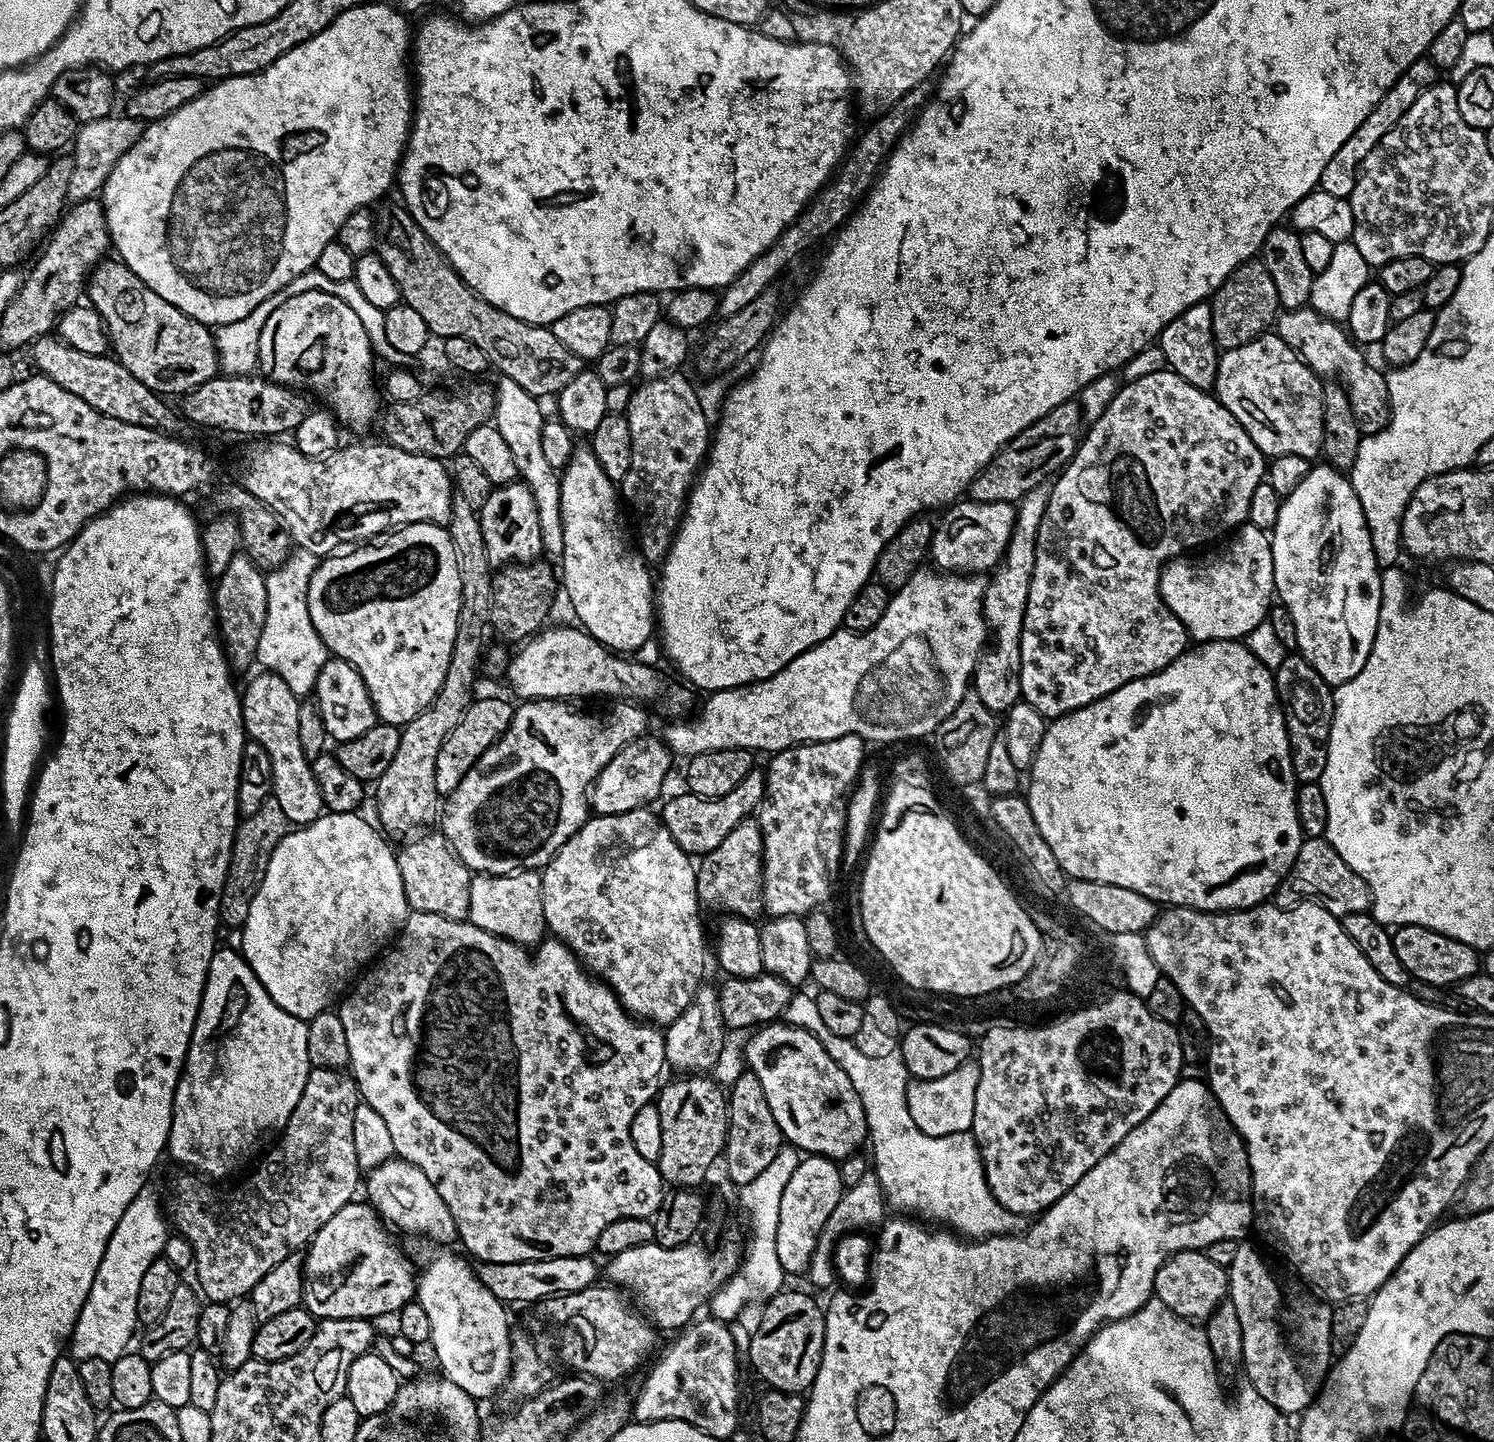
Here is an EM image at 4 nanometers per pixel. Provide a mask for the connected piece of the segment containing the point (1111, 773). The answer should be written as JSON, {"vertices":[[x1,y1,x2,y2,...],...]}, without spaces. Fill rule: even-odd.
{"vertices":[[1206,640,1197,643,1185,650,1178,658,1174,658,1174,662,1170,662,1170,666,1166,666,1149,676,1126,682,1126,686,1118,686,1118,690,1114,690,1078,710,1068,712,1064,716,1055,717,1049,723,1046,734,1042,738,1042,746,1038,746,1038,754,1034,758,1030,769,1031,776,1032,781,1029,784,1027,781,1026,784,1026,799,1030,806,1030,814,1034,814,1034,822,1038,822,1038,830,1042,830,1042,838,1046,838,1050,850,1054,850,1054,858,1058,858,1058,866,1062,866,1065,877,1073,880,1106,882,1114,886,1126,886,1126,890,1135,890,1138,894,1153,900,1158,906,1193,908,1199,912,1237,912,1240,908,1253,908,1256,904,1265,903,1275,893,1276,887,1282,882,1282,878,1286,878,1290,866,1294,866,1294,858,1298,858,1298,850,1302,843,1298,810,1296,809,1298,781,1290,758,1288,727,1284,721,1284,709,1280,707,1280,697,1276,690,1276,678,1273,669,1262,666,1262,662,1258,662,1258,658,1249,650,1247,643,1240,640]]}

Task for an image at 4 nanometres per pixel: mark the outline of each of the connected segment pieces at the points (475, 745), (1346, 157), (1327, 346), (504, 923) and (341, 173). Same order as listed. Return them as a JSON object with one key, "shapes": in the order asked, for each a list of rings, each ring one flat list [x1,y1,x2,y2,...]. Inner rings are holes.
{"shapes":[[[484,696,473,699,472,705,462,714,462,722,450,730,446,742,442,742,442,750,438,750,438,762,434,762,434,786,436,795,446,798,466,778,466,774,490,750,490,746,510,726,514,704,511,699,503,700,500,696],[509,700,509,701,508,701]],[[1421,58,1413,62,1402,74,1402,78,1398,78,1398,82,1394,82,1394,86,1390,86,1386,90,1382,102,1378,102,1378,106,1374,106,1374,110,1368,112,1367,118,1360,122,1358,130,1354,130,1354,134,1350,134,1350,138,1346,138,1346,142,1342,142,1342,146,1338,146,1334,158,1330,158,1330,162,1326,162,1318,185,1319,191,1334,194,1334,198,1351,197,1356,185,1356,174,1359,172,1360,163,1366,158,1366,154,1370,154,1370,150,1374,150,1374,146,1378,146,1378,142,1382,142,1384,135,1399,122,1402,114,1406,114,1406,110,1410,110,1410,106,1414,106,1414,102,1418,102,1421,94,1437,83,1437,80,1438,70,1428,59]],[[1310,306,1303,308,1289,308,1281,311,1274,321,1274,332,1286,342,1300,357,1314,370,1317,376,1321,378,1338,378,1343,384,1346,394,1350,398,1350,410,1354,410,1354,422,1358,422,1361,433,1364,436,1373,436,1378,434,1388,425,1388,419,1392,413,1392,407,1388,401,1388,378,1382,371,1379,372,1366,357,1363,356,1361,345,1357,344,1351,336,1348,335,1343,323,1336,323,1322,314,1318,314]],[[521,870,501,876,473,875,470,882,468,920,474,926,515,944,525,946,539,944,546,936,540,872]],[[362,2,338,14,322,34,314,34,314,38,302,42,302,46,294,46,294,50,282,54,282,58,261,72,217,80,205,87,198,98,186,102,186,106,174,110,166,118,151,121,138,142,118,158,102,189,104,217,115,255,171,306,209,326,246,318,254,306,271,301,271,296,275,297,294,278,303,272,313,271,318,254,322,254,326,245,336,239,342,222,346,222,354,210,375,205,384,198,379,196,386,195,388,187,397,183,400,160,404,156,404,147,408,145,414,115,414,84,409,77,408,80,404,77,404,55,407,52,409,55,414,44,414,28,408,25,408,20,409,17,399,7]]]}

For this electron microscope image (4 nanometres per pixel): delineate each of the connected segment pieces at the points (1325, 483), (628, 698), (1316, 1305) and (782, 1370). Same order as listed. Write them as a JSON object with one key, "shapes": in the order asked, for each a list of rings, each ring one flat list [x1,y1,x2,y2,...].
{"shapes":[[[1327,462,1309,467,1306,478,1281,499,1278,522,1270,530,1275,595,1282,607,1290,610,1290,618,1294,618,1295,651,1318,670,1329,686,1350,682,1350,678,1366,666,1366,658,1370,658,1374,646,1382,602,1382,565,1376,561,1376,544,1372,536,1373,529,1366,522,1362,502,1358,502,1351,479]],[[545,626,540,629,539,632,536,633,535,636,528,637,527,640,523,641,519,645,520,648,514,655,509,659,508,666,506,669,506,681,508,680,508,684,512,687,511,695,513,697,520,696,519,699,521,701,525,700,562,700,567,701,568,696,617,696,615,699,620,702,639,702,641,705,649,706,648,704,653,704,654,707,660,708,660,712,664,716,668,716,667,719,669,721,679,720,681,718,687,717,689,713,693,711,697,707,698,700,695,700,692,695,694,695,693,689,689,687,687,683,679,682,680,684,675,684,672,680,667,680,666,677,663,676,662,673,659,672,656,668,651,668,648,664,643,664,642,661,636,660,640,658,629,658,624,654,617,654,612,651,611,648,607,648,605,644,602,642,598,642,594,637,591,636,590,633,584,631,583,628,579,626,573,626,573,628,551,628,551,626]],[[1238,1243,1238,1254,1234,1254,1234,1262,1230,1262,1227,1268,1227,1299,1232,1301,1234,1310,1238,1310,1238,1322,1242,1322,1242,1372,1243,1375,1248,1375,1245,1376,1247,1383,1252,1384,1254,1390,1258,1390,1258,1394,1262,1394,1262,1398,1270,1402,1270,1406,1285,1414,1300,1414,1316,1399,1334,1360,1330,1346,1332,1308,1299,1283,1291,1284,1290,1281,1276,1276,1275,1270,1264,1261,1263,1254,1248,1243]],[[782,1290,763,1305,764,1317,748,1340,748,1360,769,1389,803,1393,811,1388,822,1358,824,1308,804,1292,788,1291]]]}

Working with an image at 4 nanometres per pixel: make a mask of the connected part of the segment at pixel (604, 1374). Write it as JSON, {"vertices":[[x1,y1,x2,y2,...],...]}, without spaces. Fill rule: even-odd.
{"vertices":[[600,1287,541,1300,538,1311,556,1327,556,1348,560,1351,561,1362,572,1368,568,1370,607,1382,630,1375,651,1354,658,1332,621,1289]]}

